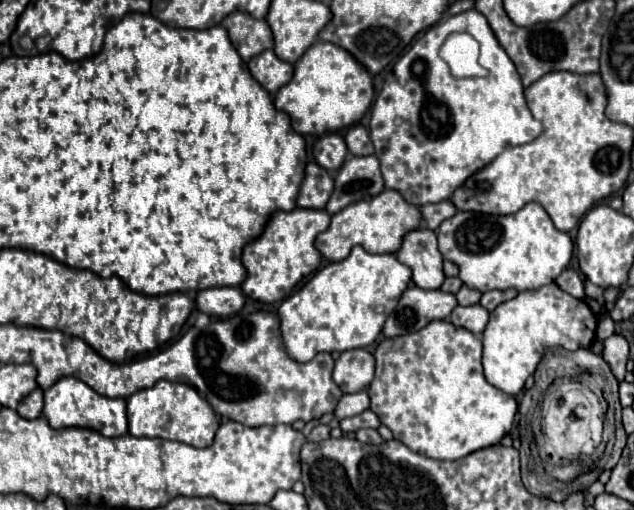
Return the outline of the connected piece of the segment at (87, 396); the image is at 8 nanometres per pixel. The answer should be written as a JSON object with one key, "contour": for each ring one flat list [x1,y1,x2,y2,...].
{"contour":[[61,377,45,391,45,407,43,415,53,425,53,429,63,427,85,427,93,429,105,437,121,437,127,433,127,415,125,415,125,399,109,399,95,393,89,385,75,377]]}

